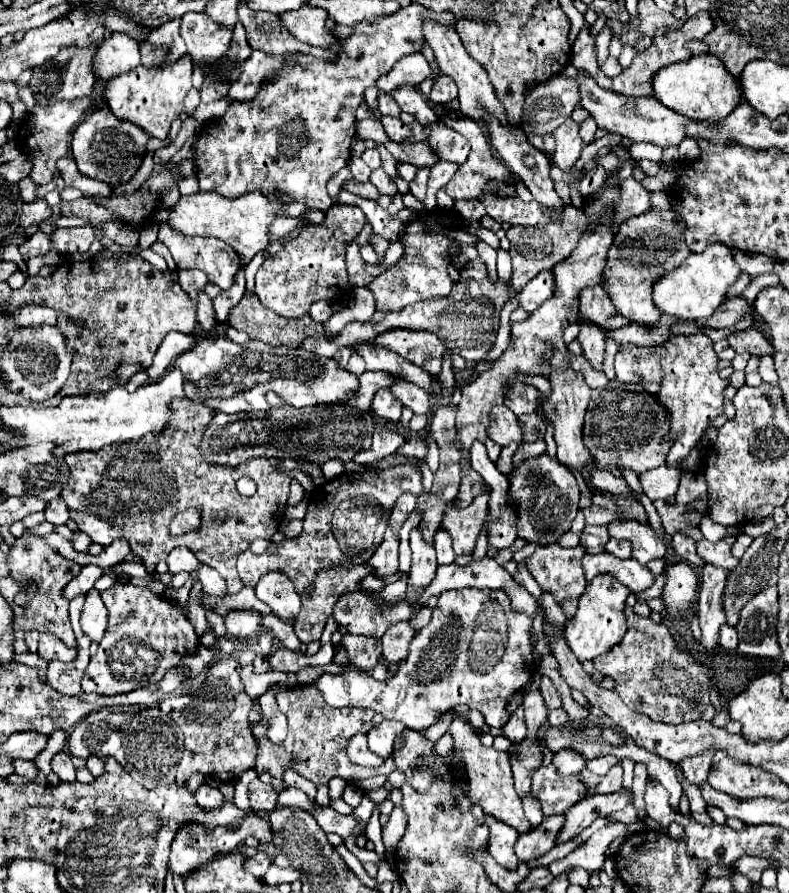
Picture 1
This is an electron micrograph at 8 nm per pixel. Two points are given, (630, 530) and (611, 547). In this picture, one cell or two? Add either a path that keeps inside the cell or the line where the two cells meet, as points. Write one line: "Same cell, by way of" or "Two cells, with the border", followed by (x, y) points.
Two cells, with the border (611, 538), (629, 541), (632, 546), (632, 557)

